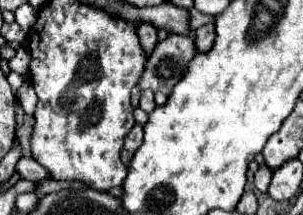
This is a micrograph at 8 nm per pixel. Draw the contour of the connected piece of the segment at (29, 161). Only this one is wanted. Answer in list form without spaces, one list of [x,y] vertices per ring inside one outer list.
[[[20,158],[18,164],[16,164],[16,170],[22,174],[22,178],[32,180],[32,182],[50,180],[48,170],[44,170],[44,166],[40,166],[34,158]]]

